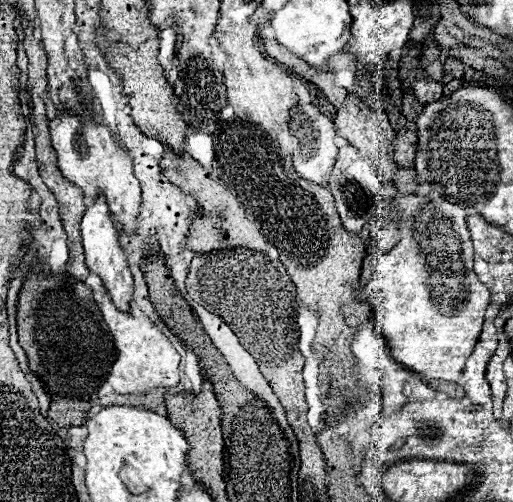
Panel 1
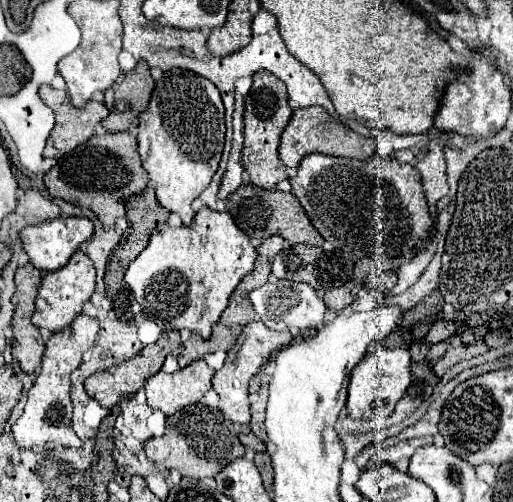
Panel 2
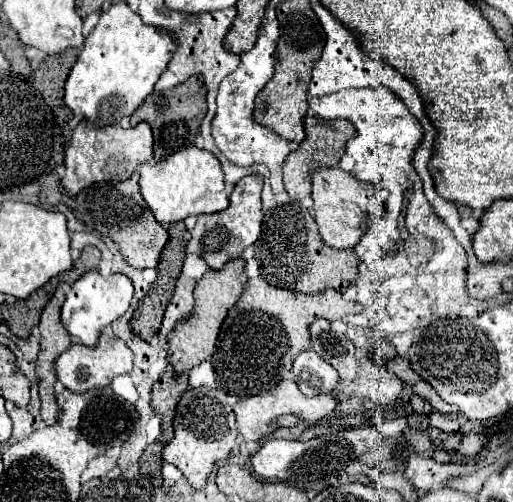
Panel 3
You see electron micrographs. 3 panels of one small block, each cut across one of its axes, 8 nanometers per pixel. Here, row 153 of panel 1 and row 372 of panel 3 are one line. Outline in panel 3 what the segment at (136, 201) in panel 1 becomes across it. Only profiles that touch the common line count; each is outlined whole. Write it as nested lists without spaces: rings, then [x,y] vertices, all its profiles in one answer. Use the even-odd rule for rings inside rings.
[[[102,334],[98,344],[94,348],[84,346],[84,344],[70,344],[70,348],[58,356],[56,360],[56,376],[62,382],[64,388],[82,394],[90,388],[100,388],[100,386],[108,386],[116,376],[126,374],[132,370],[132,352],[130,348],[116,336],[108,336]]]

